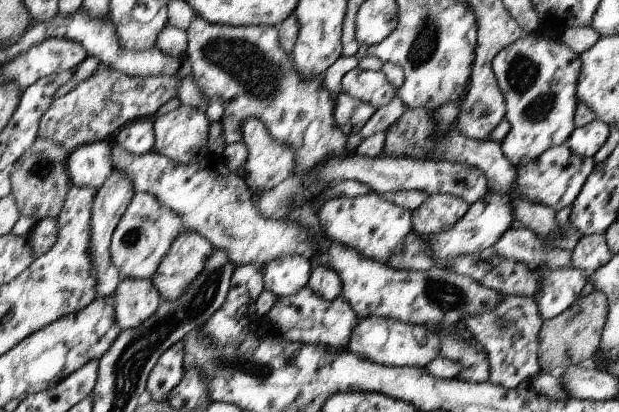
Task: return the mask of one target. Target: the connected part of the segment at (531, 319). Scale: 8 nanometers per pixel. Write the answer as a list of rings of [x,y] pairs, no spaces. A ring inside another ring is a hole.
[[[501,294],[499,303],[481,315],[473,315],[464,319],[467,329],[473,333],[485,347],[491,371],[489,371],[489,382],[505,389],[527,389],[532,387],[534,377],[540,372],[541,366],[538,360],[538,333],[543,325],[543,317],[539,315],[537,302],[531,297],[521,297],[520,295]],[[527,351],[528,361],[521,367],[513,365],[513,360],[517,353]]]

